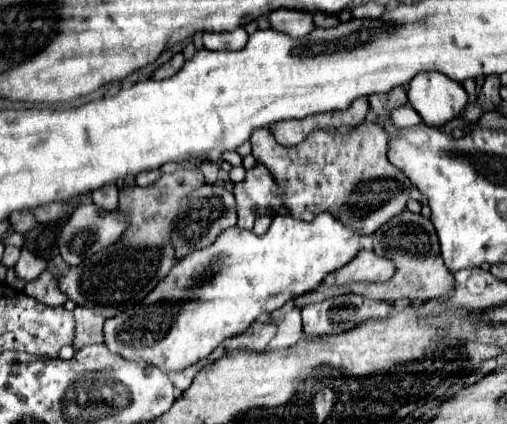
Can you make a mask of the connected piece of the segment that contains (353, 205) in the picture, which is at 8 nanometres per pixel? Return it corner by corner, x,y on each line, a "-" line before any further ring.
367,118
353,132
343,136
331,130
311,132
295,148
277,144
271,128
257,128
251,136
251,146
255,160
265,164
283,188
285,206
295,218
309,222
321,212
331,212
343,224
367,236
401,214
409,200
411,182
399,168
389,164
389,136
373,118

